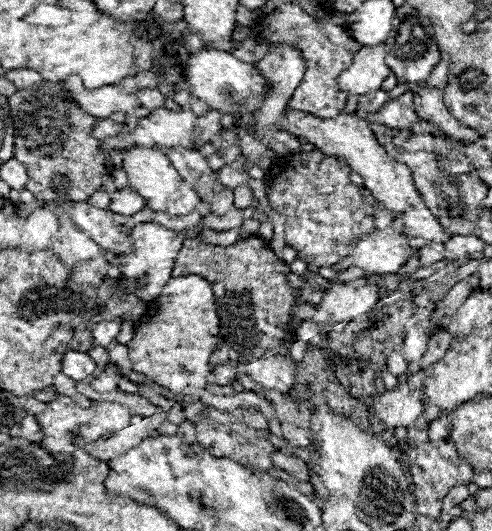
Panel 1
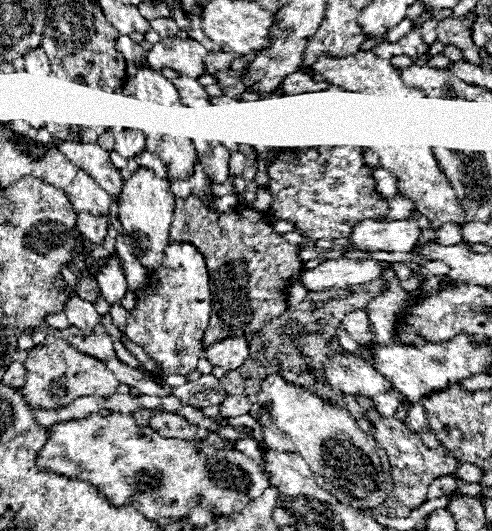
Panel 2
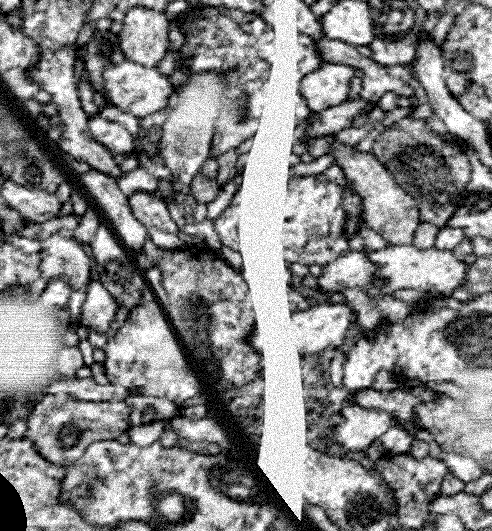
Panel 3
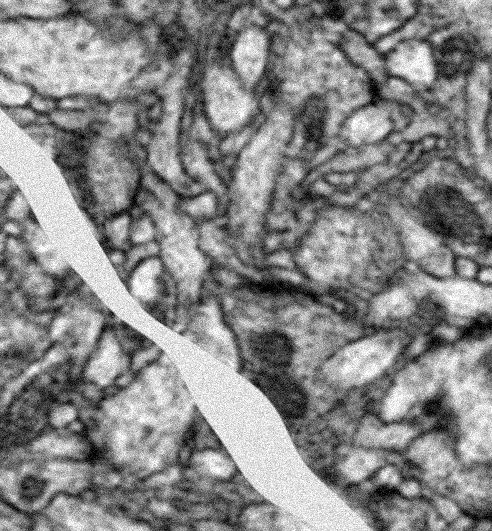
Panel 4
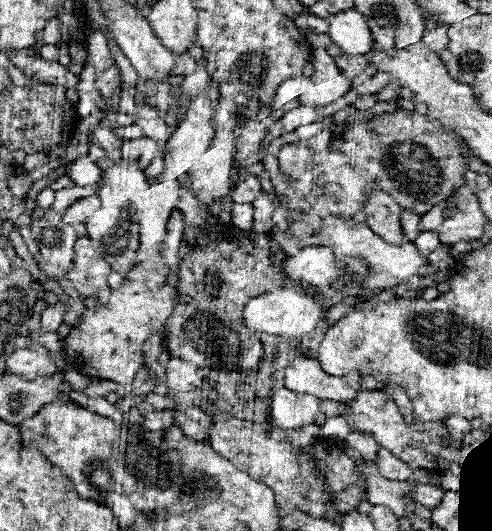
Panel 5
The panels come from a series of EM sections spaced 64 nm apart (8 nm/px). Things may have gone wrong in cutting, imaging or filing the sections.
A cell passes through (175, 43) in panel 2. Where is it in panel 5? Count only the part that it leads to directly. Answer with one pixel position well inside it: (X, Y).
(152, 126)

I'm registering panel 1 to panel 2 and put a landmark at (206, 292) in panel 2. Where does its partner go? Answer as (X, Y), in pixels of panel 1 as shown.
(211, 315)

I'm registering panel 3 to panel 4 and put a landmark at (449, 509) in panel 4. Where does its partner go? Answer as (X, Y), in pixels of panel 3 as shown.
(466, 468)

